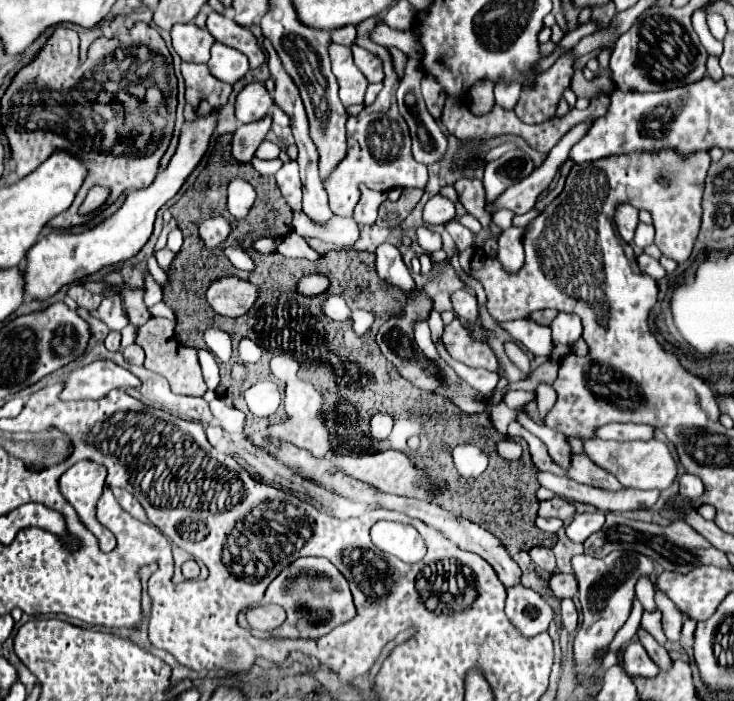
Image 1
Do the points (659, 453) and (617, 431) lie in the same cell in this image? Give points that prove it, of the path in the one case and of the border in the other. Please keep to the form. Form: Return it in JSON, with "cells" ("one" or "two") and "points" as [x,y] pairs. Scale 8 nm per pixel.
{"cells":"two","points":[[595,436],[599,437],[600,439],[621,442],[633,440],[647,441],[648,439],[653,438]]}

